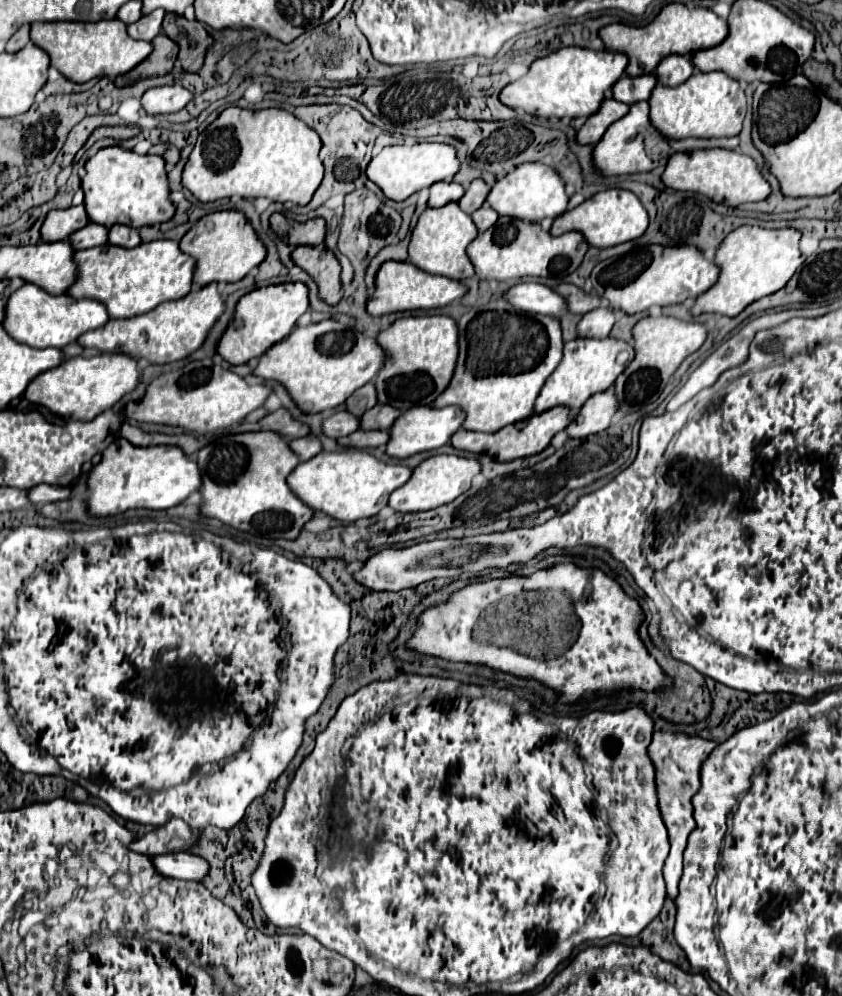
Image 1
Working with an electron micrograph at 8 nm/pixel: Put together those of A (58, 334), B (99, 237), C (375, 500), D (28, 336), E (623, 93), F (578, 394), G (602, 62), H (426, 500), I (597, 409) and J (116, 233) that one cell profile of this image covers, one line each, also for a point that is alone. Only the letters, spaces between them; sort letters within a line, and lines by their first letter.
A D
B
C
E
F
G
H
I
J

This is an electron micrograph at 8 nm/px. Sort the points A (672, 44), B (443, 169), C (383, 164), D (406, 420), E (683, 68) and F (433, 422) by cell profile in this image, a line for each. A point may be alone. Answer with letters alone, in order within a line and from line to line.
A
B C
D F
E

